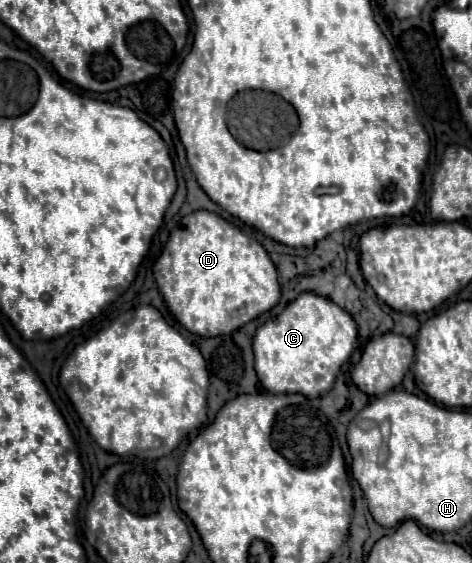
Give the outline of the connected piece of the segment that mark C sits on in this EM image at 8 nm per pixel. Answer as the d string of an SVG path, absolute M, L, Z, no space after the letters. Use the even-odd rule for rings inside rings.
M304 292L274 320L256 330L254 370L262 386L272 394L302 394L306 398L330 392L340 366L350 358L358 342L352 316L332 300Z

